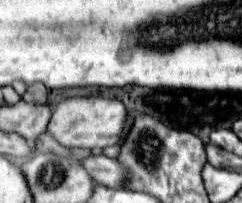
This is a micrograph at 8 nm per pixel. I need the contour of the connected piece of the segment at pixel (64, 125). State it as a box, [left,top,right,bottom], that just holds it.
[48,97,126,149]

